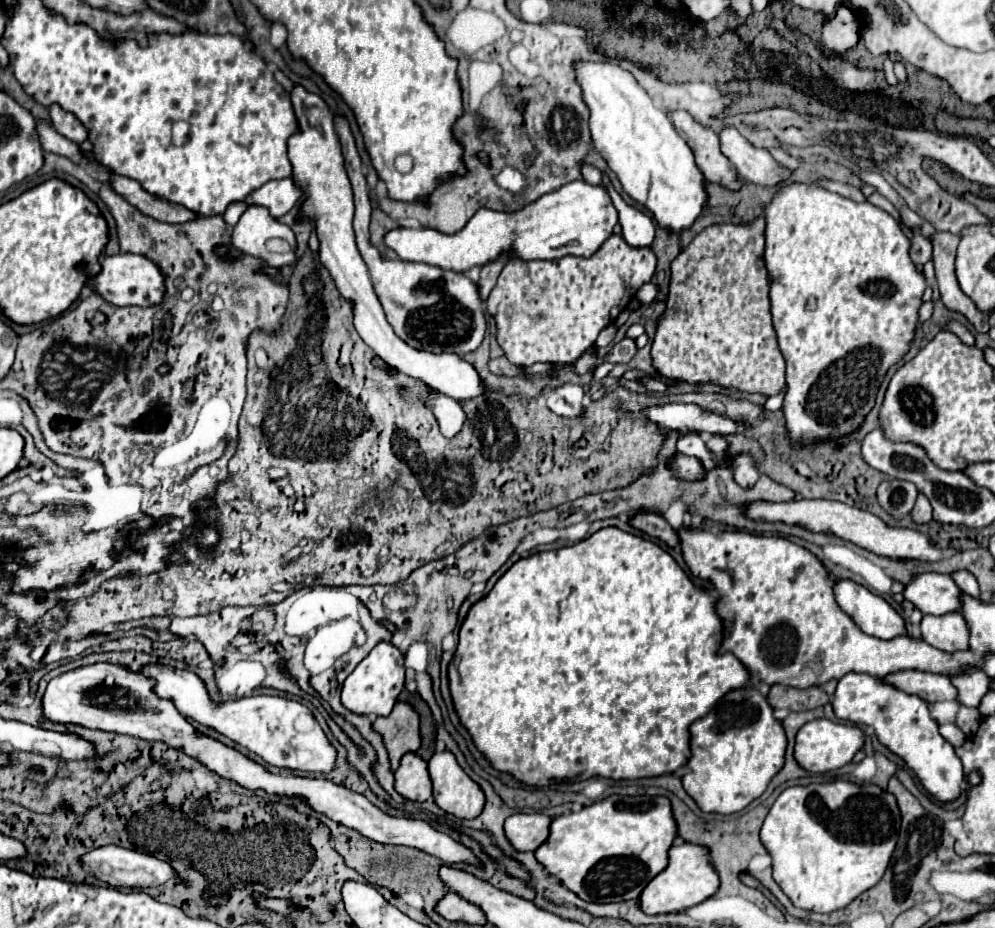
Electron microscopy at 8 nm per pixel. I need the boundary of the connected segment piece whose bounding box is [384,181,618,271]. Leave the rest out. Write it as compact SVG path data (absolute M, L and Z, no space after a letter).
M572 181L558 191L540 197L536 203L516 211L498 213L480 209L462 231L444 235L432 229L394 229L386 233L384 243L404 261L422 261L440 269L470 271L482 267L504 251L512 249L520 259L558 259L564 255L590 257L612 235L618 223L618 211L612 205L606 185L590 185L586 181Z

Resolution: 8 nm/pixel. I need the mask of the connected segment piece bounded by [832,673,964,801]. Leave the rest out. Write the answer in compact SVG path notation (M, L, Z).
M848 673L838 681L834 699L832 699L832 707L838 719L842 721L850 721L856 725L872 725L880 743L886 745L890 751L894 751L898 757L902 757L906 761L906 765L918 775L918 779L922 781L924 789L928 793L932 793L936 799L940 801L952 801L960 795L960 783L964 781L964 773L962 773L962 763L954 753L954 747L938 733L938 723L930 717L928 705L924 699L920 699L918 695L908 695L900 689L896 689L890 683L884 683L882 677L872 677L872 675L864 675L864 673Z

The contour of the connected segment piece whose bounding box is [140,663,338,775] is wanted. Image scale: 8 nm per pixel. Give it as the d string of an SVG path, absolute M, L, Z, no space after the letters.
M150 663L140 669L142 675L148 675L156 683L154 691L160 699L168 699L174 707L188 719L194 719L200 725L212 727L214 731L226 735L228 739L236 741L238 745L246 747L248 751L262 757L268 765L290 769L290 771L304 771L304 773L324 773L328 775L336 767L338 751L328 741L326 733L322 731L320 723L314 719L312 711L294 699L284 697L244 697L236 701L214 703L206 691L204 681L186 669L174 669L160 663Z

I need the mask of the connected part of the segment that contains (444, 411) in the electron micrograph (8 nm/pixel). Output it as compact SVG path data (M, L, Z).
M432 393L432 395L426 397L426 405L434 411L438 425L440 425L440 431L446 437L454 437L454 435L460 433L460 429L466 421L466 415L454 399L440 395L440 393Z

